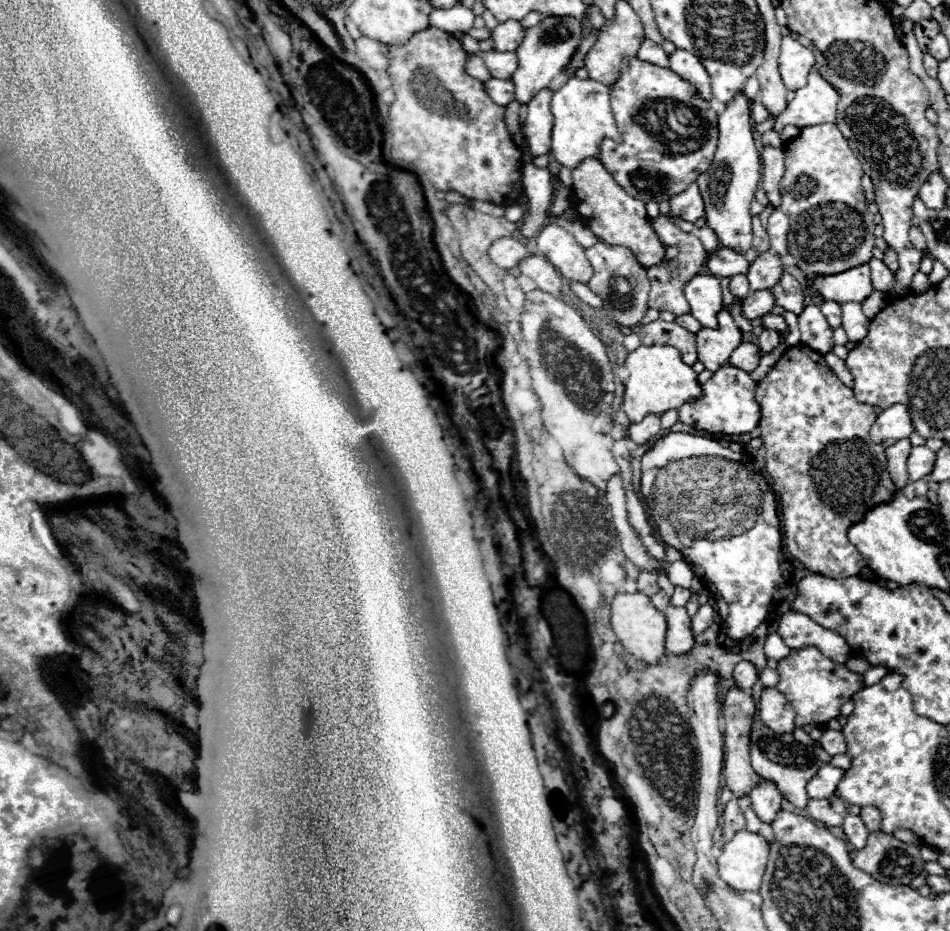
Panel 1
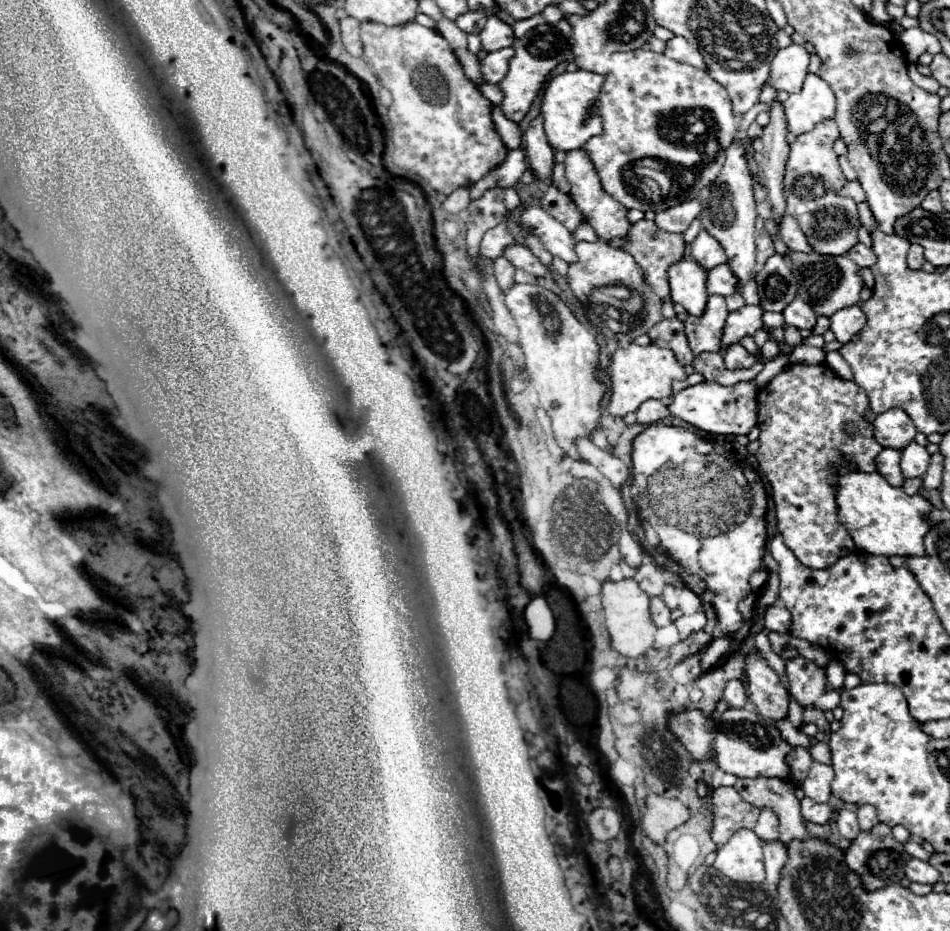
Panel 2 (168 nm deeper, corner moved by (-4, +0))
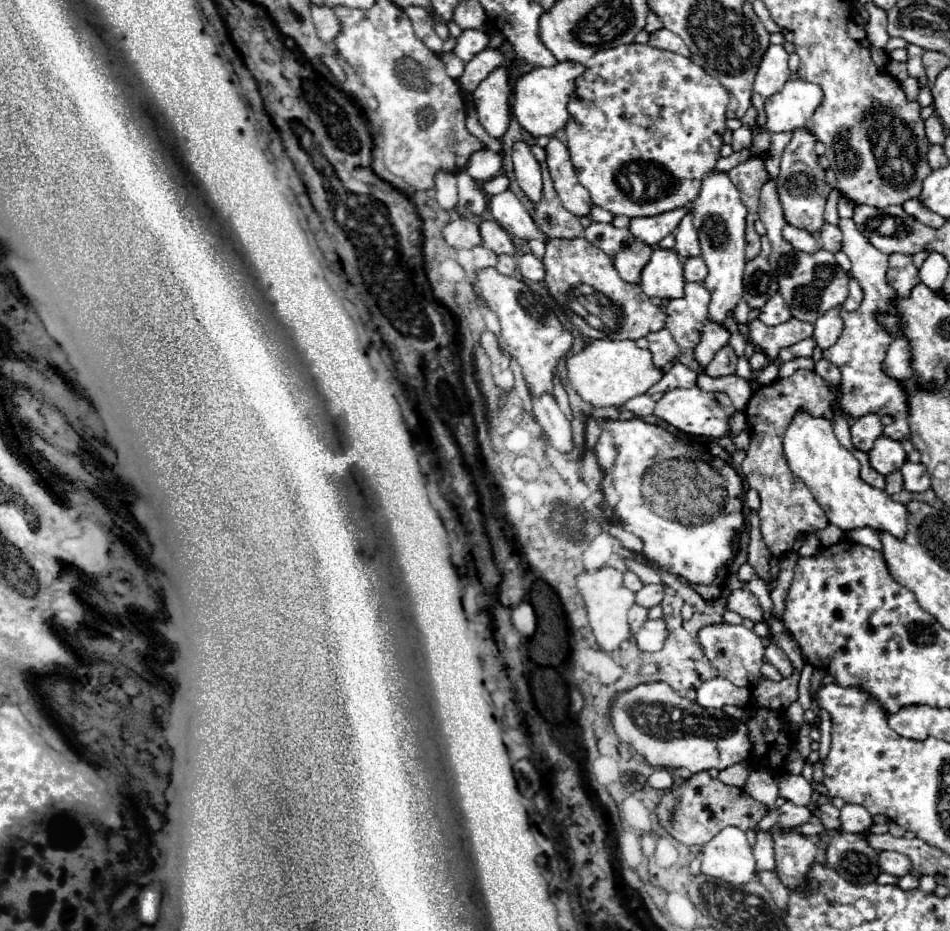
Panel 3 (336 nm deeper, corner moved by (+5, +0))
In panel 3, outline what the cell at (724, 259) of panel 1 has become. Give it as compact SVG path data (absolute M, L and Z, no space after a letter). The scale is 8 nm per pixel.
M687 214L675 230L675 252L687 260L691 256L701 256L701 246L697 240L697 230L693 228L691 214Z

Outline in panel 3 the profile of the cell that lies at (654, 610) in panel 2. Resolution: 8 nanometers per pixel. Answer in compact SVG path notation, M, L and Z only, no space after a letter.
M637 604L629 610L629 624L631 624L633 632L637 632L647 622L647 614L649 614L649 610L643 606L637 606Z

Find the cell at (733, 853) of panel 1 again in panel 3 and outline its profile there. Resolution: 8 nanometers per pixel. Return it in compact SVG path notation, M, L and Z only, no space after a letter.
M735 826L721 830L701 850L701 872L729 884L747 884L755 880L755 866L747 836Z

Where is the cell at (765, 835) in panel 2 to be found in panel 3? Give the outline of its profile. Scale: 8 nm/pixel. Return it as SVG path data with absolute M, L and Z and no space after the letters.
M763 830L757 832L753 854L755 854L755 860L757 860L757 872L761 872L761 870L775 870L773 838L771 838L769 832L763 832Z

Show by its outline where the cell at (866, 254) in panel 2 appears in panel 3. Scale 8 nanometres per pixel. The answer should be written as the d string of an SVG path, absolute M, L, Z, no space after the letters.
M825 222L825 228L821 230L821 244L823 244L823 248L827 252L837 254L843 248L843 240L841 238L843 238L841 230L837 226L831 226L831 224Z

